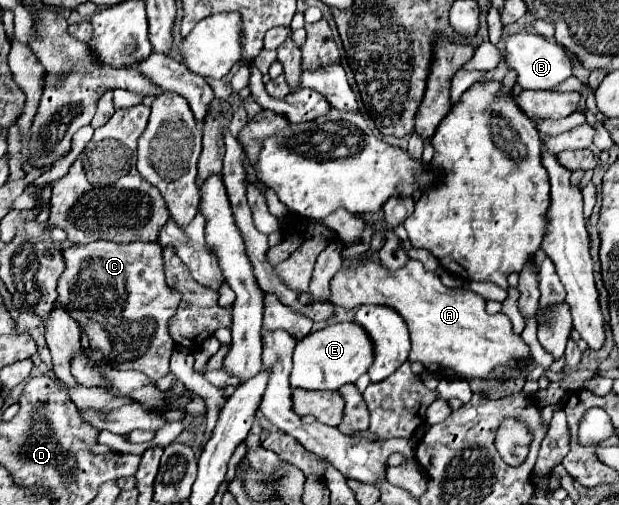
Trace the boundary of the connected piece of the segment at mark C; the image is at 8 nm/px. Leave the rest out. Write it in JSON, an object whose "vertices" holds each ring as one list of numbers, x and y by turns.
{"vertices":[[93,241,93,243,89,243,89,245,73,245,73,247,69,247,69,249,63,251,63,257,65,257,67,267,65,267,63,275,59,277,59,287,57,287,57,291,59,291,59,303,67,309,67,313,69,313,79,325,83,325,83,329,85,329,85,333,87,333,87,337,89,337,89,345,91,345,93,349,103,351,105,363,107,363,109,367,115,367,115,369,135,369,135,371,145,373,145,375,147,375,149,379,153,379,153,381,165,377,165,375,171,371,171,369,169,369,169,359,171,359,171,353,173,353,175,343,173,343,173,339,171,339,171,335,169,335,169,331,167,331,167,323,169,323,169,319,175,315,177,305,179,305,179,301,181,301,181,295,179,295,177,291,171,291,171,289,167,287,165,279,163,279,163,257,161,257,161,251,163,251,163,249,161,249,157,243,141,243,141,241,123,243,123,245,109,243,109,241]]}

